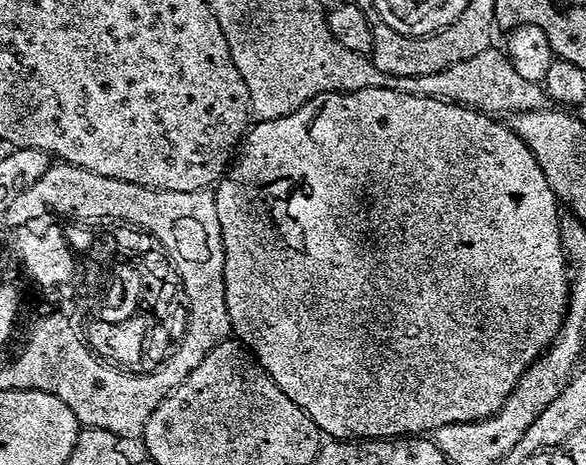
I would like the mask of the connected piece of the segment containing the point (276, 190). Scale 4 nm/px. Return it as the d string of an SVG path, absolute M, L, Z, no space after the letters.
M374 70L378 72L362 72L335 88L326 88L318 96L317 83L311 82L286 105L277 112L271 112L268 118L257 121L258 124L245 133L232 163L224 175L217 181L213 189L216 214L220 218L222 241L224 242L224 274L226 301L231 321L243 320L258 335L262 348L266 351L264 367L274 377L280 387L296 401L301 408L310 414L318 423L323 433L334 438L361 438L363 436L405 436L407 434L426 434L439 428L441 424L453 424L460 420L480 420L501 410L516 382L526 373L526 367L538 359L550 347L554 335L562 328L568 303L568 253L562 247L560 234L560 201L550 188L546 174L538 163L533 149L513 127L520 122L523 113L509 102L490 96L477 96L470 88L462 84L453 84L450 80L422 80L421 75Z

